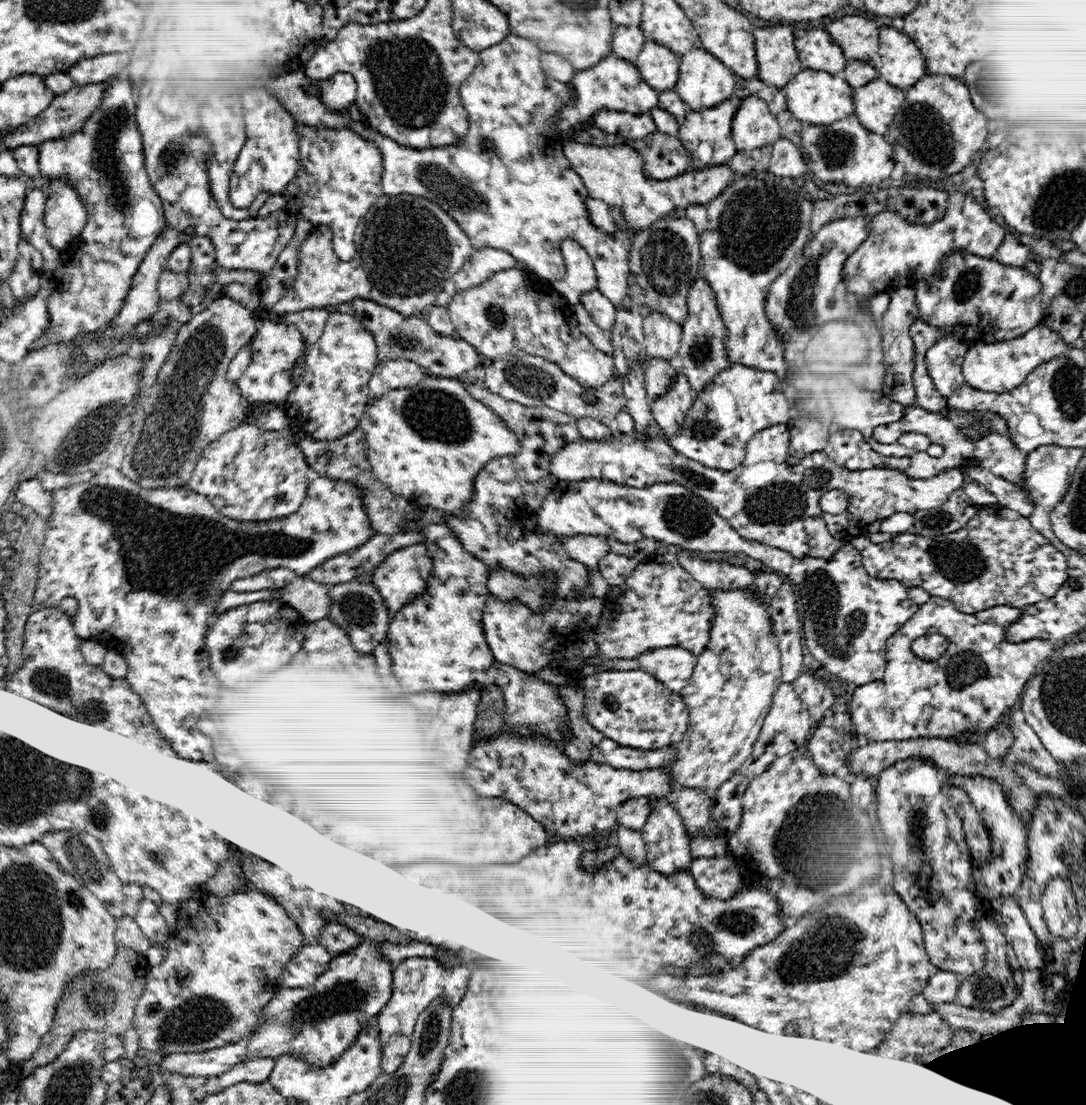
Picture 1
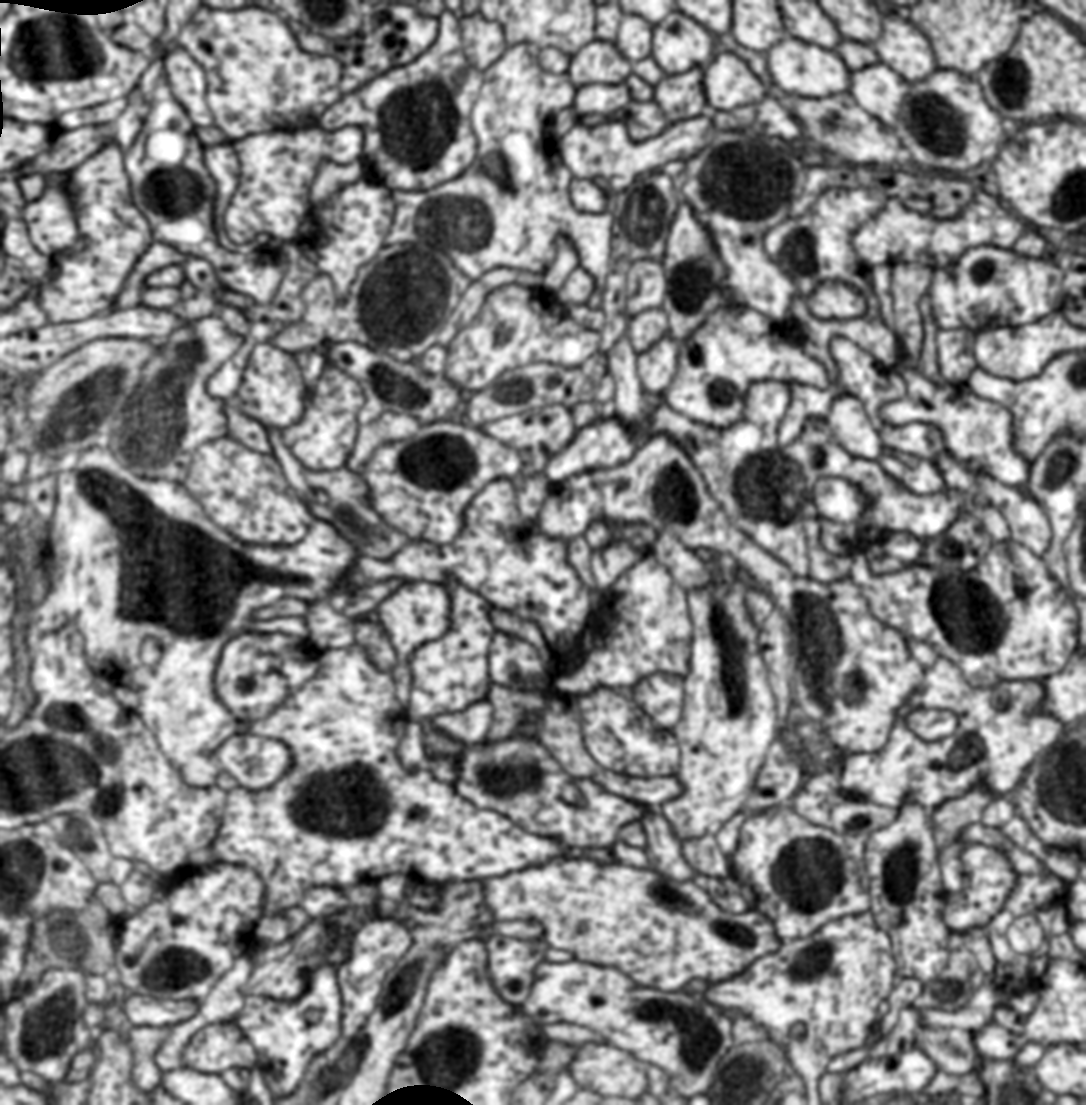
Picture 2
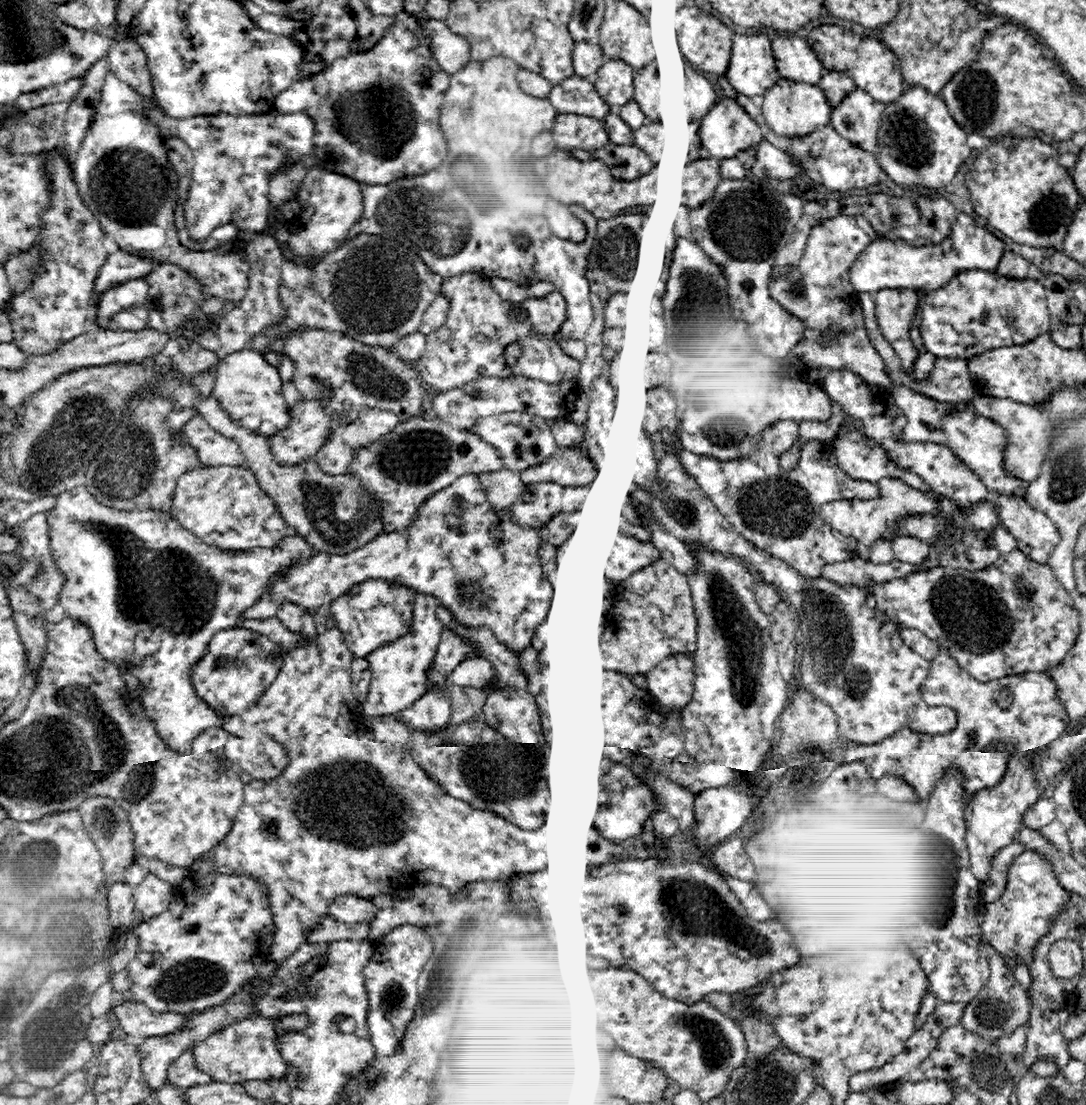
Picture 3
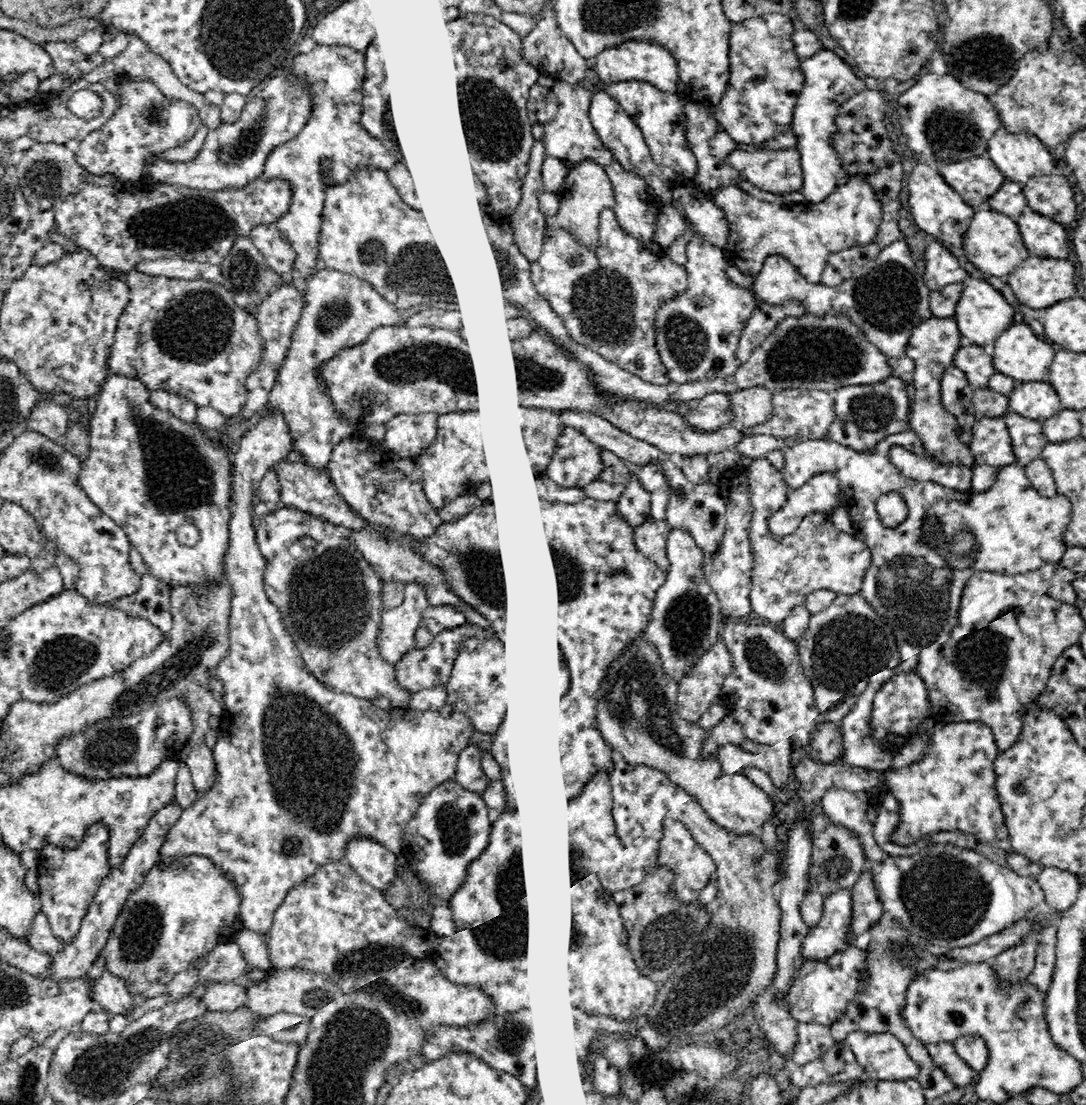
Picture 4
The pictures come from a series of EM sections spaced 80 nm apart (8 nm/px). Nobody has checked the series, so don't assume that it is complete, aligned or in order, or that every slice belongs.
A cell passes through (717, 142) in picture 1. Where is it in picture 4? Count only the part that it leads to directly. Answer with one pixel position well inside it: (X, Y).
(975, 362)

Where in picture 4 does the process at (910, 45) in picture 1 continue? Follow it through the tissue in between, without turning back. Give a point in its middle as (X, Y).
(1017, 156)

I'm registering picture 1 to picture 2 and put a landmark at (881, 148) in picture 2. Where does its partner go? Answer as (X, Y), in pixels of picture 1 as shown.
(876, 168)

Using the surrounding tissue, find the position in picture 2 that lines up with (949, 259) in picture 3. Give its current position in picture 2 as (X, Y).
(966, 242)

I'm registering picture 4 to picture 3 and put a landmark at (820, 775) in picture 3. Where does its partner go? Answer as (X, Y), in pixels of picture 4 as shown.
(296, 328)

